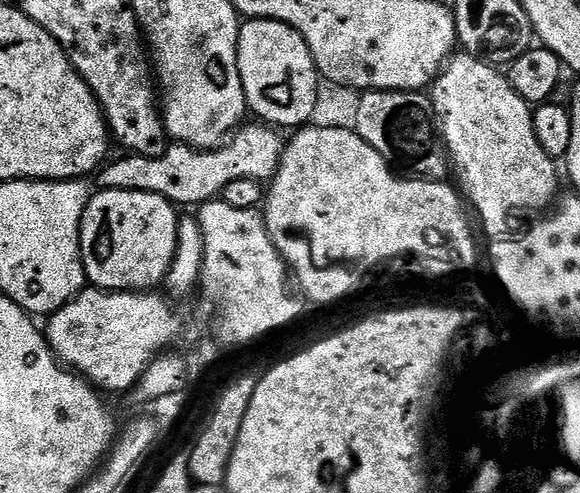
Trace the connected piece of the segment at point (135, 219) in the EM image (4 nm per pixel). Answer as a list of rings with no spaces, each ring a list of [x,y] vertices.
[[[100,189],[93,192],[88,199],[88,205],[80,216],[80,262],[84,265],[84,276],[89,286],[109,291],[148,291],[159,286],[172,266],[176,254],[176,231],[178,214],[171,201],[153,193],[143,193],[133,189]]]

